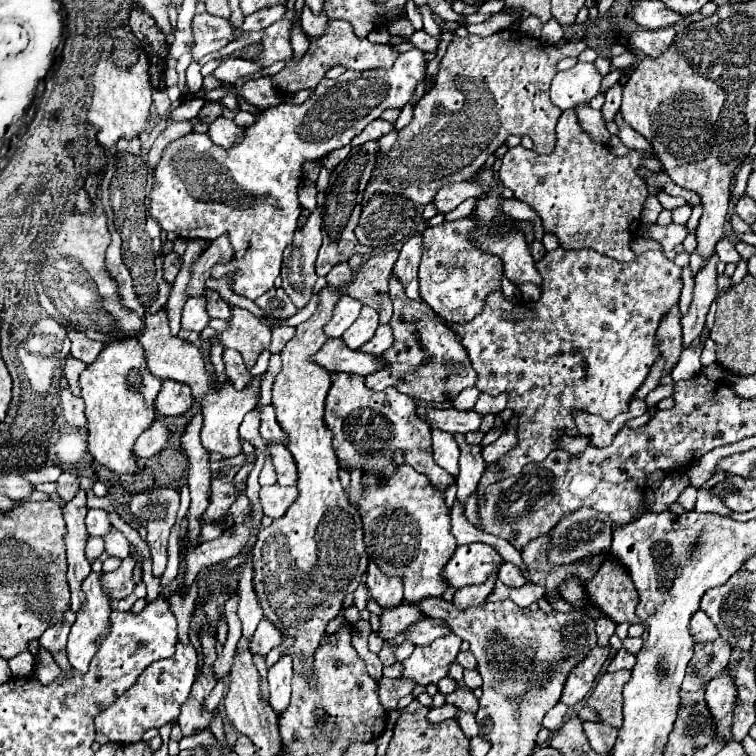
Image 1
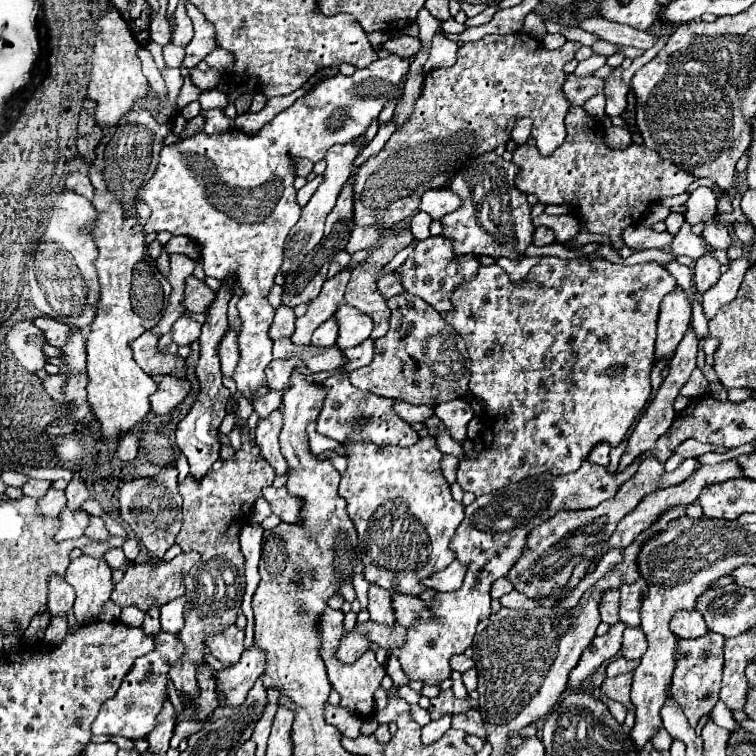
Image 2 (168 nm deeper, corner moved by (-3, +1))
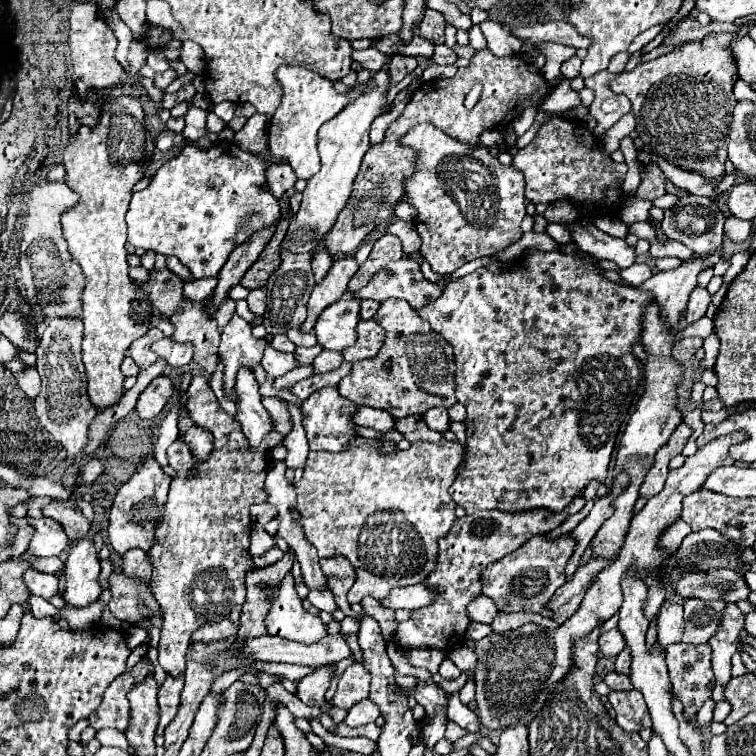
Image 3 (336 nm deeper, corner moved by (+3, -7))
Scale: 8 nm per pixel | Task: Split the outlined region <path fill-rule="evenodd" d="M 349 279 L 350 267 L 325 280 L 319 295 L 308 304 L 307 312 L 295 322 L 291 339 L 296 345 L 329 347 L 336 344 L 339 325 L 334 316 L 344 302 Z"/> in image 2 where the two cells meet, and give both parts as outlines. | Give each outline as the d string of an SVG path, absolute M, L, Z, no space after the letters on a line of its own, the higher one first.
M350 267L345 268L335 277L325 280L319 295L308 304L307 312L298 317L295 322L295 331L291 339L296 345L310 346L315 329L335 316L335 312L344 302L344 293L349 279Z
M335 317L327 319L324 323L321 323L317 329L313 332L311 338L311 345L316 347L329 347L336 344L339 331L339 325Z

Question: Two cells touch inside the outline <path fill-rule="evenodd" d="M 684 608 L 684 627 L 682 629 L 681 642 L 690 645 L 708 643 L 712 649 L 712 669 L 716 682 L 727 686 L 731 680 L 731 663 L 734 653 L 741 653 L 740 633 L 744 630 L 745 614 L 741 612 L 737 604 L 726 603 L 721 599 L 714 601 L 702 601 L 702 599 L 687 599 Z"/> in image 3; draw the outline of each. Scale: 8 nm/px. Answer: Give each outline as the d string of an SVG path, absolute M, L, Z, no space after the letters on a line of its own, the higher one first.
M687 599L684 608L684 627L681 642L690 645L700 645L709 642L720 627L721 614L726 602L721 599L702 601L702 599Z
M726 603L721 614L720 627L716 634L709 639L708 645L712 649L712 669L716 682L727 686L731 680L731 663L734 653L741 653L740 633L744 630L745 614L737 604Z

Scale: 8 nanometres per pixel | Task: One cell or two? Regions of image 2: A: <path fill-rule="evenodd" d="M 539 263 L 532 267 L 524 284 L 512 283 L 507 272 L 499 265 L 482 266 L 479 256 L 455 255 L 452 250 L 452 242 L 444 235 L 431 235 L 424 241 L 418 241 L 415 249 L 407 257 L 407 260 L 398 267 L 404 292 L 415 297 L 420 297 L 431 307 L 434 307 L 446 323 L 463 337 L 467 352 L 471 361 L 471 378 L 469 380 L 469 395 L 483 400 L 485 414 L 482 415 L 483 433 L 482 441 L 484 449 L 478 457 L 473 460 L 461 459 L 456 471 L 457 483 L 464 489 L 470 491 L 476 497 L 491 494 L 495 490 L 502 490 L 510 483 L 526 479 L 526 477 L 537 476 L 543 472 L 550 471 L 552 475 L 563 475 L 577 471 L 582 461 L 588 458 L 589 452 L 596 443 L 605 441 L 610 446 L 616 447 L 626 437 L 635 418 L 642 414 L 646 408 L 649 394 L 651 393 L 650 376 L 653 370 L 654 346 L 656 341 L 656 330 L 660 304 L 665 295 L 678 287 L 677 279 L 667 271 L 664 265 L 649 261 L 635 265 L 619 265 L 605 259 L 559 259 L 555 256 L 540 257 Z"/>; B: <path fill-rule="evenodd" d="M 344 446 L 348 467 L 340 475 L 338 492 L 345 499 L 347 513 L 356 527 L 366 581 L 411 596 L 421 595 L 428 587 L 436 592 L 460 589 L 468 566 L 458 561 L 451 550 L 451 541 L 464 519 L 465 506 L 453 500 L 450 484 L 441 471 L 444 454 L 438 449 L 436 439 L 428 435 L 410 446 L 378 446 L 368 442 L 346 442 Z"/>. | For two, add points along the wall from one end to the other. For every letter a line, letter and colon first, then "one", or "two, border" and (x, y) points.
A: two, border (481, 265), (475, 276), (461, 282), (451, 292), (450, 302), (453, 309), (441, 315)
B: two, border (455, 559), (437, 572), (427, 576), (422, 581), (427, 587)

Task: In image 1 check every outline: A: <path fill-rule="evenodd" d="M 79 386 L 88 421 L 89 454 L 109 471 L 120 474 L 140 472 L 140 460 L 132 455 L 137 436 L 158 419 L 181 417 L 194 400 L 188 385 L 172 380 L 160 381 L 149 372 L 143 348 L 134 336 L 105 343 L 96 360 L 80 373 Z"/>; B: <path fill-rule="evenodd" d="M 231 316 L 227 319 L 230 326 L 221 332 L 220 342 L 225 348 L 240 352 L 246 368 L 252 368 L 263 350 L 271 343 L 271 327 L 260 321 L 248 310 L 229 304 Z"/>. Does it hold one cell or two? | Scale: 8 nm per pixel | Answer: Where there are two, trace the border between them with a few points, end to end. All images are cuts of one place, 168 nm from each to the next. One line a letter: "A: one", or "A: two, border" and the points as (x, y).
A: two, border (162, 381), (153, 402), (154, 411), (158, 418)
B: one

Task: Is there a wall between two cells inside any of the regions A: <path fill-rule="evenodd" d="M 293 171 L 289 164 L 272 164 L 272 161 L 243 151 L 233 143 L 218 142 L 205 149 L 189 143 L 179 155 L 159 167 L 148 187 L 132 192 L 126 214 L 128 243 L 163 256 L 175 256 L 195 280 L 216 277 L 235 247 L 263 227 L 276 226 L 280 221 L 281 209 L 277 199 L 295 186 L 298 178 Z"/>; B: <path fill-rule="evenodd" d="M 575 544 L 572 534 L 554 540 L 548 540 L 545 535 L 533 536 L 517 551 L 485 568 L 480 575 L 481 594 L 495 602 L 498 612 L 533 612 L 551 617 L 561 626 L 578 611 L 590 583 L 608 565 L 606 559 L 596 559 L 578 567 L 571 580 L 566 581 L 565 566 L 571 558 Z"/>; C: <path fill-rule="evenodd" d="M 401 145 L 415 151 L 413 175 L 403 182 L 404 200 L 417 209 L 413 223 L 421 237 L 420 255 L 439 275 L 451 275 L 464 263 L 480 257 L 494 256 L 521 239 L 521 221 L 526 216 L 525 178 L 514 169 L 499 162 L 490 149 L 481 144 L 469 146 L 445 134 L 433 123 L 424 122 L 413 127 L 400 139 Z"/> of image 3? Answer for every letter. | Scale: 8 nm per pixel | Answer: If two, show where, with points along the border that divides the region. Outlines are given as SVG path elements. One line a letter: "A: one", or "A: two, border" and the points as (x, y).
A: two, border (272, 164), (265, 170), (264, 174), (268, 189), (277, 198)
B: two, border (566, 582), (552, 595), (547, 603), (546, 609), (551, 616)
C: one

